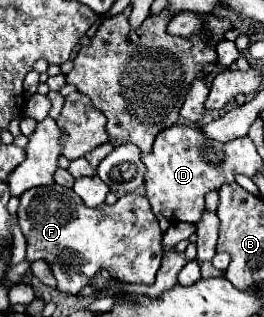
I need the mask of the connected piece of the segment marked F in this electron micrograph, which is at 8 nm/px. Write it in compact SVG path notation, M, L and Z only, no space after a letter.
M53 183L23 193L21 205L17 209L17 217L19 217L19 227L27 239L27 261L45 259L53 269L57 287L65 293L73 293L73 295L79 293L83 287L91 283L93 275L101 269L111 271L111 275L119 281L149 285L155 281L155 273L161 267L161 229L149 207L149 201L143 195L129 193L125 197L119 197L119 201L113 205L101 203L99 207L89 209L73 193L73 189Z

